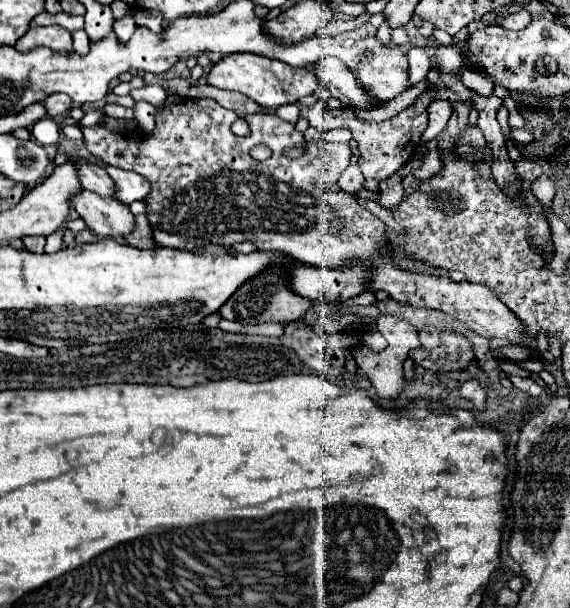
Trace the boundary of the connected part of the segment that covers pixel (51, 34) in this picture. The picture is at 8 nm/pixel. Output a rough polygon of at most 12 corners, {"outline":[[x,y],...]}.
{"outline":[[58,25],[34,27],[16,49],[48,47],[74,51],[70,31]]}

